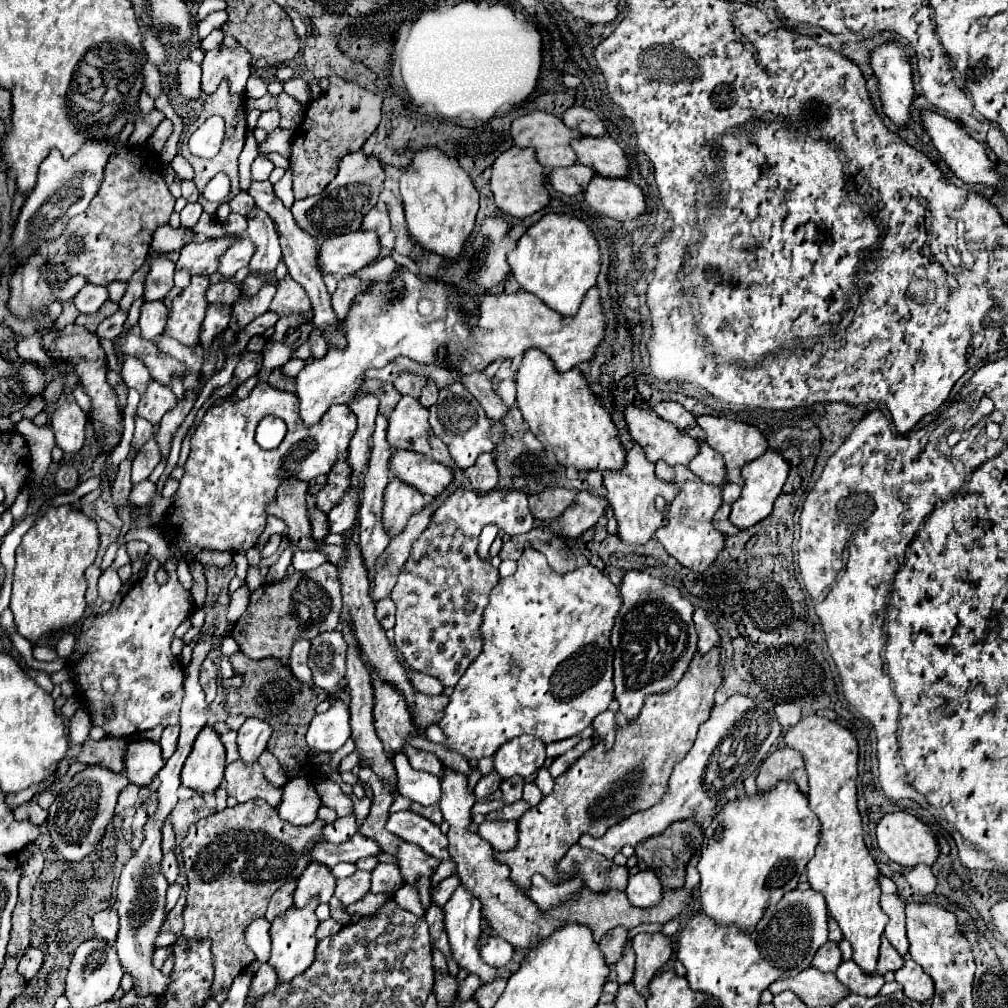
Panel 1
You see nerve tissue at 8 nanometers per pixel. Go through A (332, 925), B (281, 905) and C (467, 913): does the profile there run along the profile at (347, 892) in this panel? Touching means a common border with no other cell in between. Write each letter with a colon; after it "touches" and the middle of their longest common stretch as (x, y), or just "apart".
A: apart
B: apart
C: apart

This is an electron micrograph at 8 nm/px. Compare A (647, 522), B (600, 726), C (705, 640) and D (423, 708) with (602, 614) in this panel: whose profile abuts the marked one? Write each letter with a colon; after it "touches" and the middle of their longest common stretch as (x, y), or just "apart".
A: apart
B: touches (598, 715)
C: apart
D: touches (443, 711)

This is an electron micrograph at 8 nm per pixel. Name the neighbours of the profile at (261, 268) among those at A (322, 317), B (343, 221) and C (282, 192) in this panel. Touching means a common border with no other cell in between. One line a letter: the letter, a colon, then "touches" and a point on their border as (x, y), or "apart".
A: touches (275, 228)
B: apart
C: apart

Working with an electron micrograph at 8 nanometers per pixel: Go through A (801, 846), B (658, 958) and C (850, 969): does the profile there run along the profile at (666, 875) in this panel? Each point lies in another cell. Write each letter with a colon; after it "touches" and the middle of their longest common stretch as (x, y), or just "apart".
A: touches (703, 842)
B: apart
C: apart

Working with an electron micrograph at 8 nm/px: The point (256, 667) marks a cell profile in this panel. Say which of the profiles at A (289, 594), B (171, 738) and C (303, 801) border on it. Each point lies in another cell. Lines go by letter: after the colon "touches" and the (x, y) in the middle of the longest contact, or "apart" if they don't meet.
A: touches (264, 657)
B: apart
C: touches (302, 777)

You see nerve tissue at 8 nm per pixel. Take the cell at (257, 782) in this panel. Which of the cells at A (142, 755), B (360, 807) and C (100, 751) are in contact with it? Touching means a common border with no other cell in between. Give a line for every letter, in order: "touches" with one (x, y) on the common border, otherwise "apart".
A: apart
B: apart
C: apart

